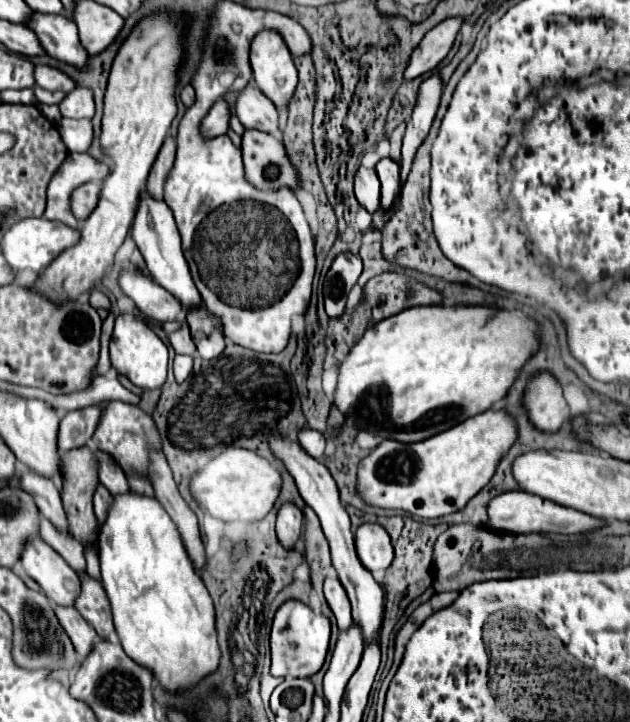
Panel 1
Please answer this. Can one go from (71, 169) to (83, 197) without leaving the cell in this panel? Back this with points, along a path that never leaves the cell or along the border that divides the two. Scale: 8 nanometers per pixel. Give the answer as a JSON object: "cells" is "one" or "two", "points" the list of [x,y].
{"cells":"two","points":[[80,226],[71,207],[71,197],[74,190],[88,182],[98,181],[102,183]]}

